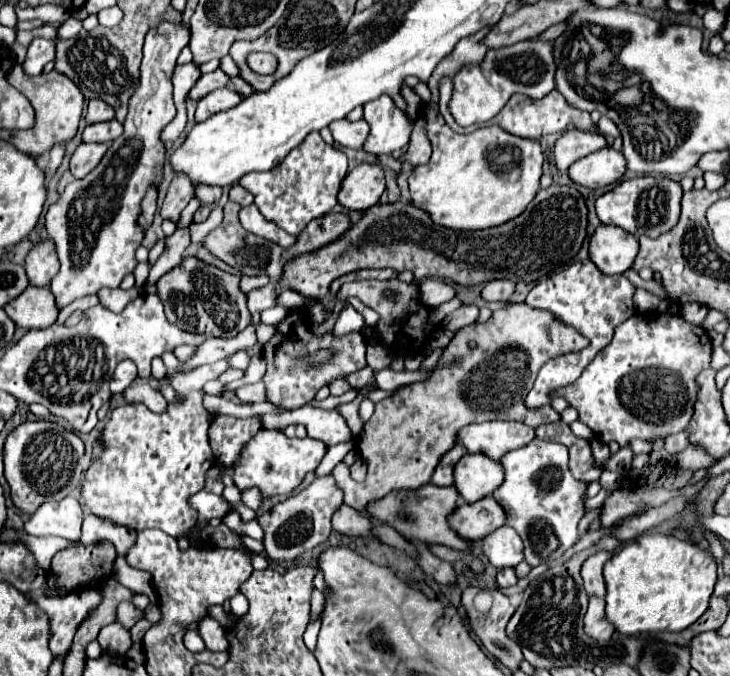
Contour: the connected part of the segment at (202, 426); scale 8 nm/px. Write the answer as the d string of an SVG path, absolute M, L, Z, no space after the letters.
M220 360L216 364L200 366L190 370L188 374L167 374L170 385L182 398L182 404L168 404L168 410L164 414L152 414L144 404L124 404L112 410L110 420L106 422L102 430L102 454L98 460L90 464L88 470L82 474L82 492L80 502L86 506L94 516L100 516L104 520L114 522L116 526L126 526L132 530L146 530L146 528L158 528L172 538L178 538L186 534L196 522L198 512L188 504L190 494L196 494L204 487L205 473L210 467L204 467L206 460L214 458L210 442L208 442L208 428L212 422L212 414L202 406L202 386L210 380L216 380L224 370L228 368L226 360Z

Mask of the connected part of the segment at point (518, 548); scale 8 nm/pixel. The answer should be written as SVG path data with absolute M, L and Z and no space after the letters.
M500 526L482 540L482 552L494 568L518 566L524 560L524 544L510 526Z

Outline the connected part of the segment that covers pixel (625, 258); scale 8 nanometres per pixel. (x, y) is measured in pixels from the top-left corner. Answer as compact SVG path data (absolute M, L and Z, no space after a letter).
M600 224L590 240L590 260L602 274L618 276L632 268L638 254L638 240L618 226Z

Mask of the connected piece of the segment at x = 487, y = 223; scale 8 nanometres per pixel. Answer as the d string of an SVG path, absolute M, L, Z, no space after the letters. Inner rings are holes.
M486 26L476 34L462 38L454 50L442 58L442 62L438 62L434 74L428 78L428 88L432 94L430 102L422 104L422 116L426 118L426 136L434 150L428 164L416 166L412 170L408 178L410 196L412 204L426 210L436 224L452 230L484 230L500 226L522 214L522 210L526 210L526 206L540 190L544 154L538 140L514 136L500 126L484 126L470 134L456 134L446 126L444 118L438 112L438 80L444 76L454 78L454 74L464 64L480 64L488 50L488 46L482 44L482 38L486 38L490 30L492 26ZM494 158L508 158L508 164L496 164L500 170L494 170ZM450 162L456 162L456 174L452 180L448 174Z

